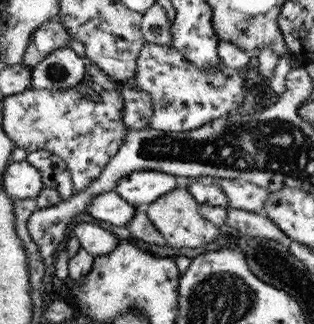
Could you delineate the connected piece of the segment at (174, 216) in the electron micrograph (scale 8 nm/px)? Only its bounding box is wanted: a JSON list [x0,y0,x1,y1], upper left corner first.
[144,185,218,249]

